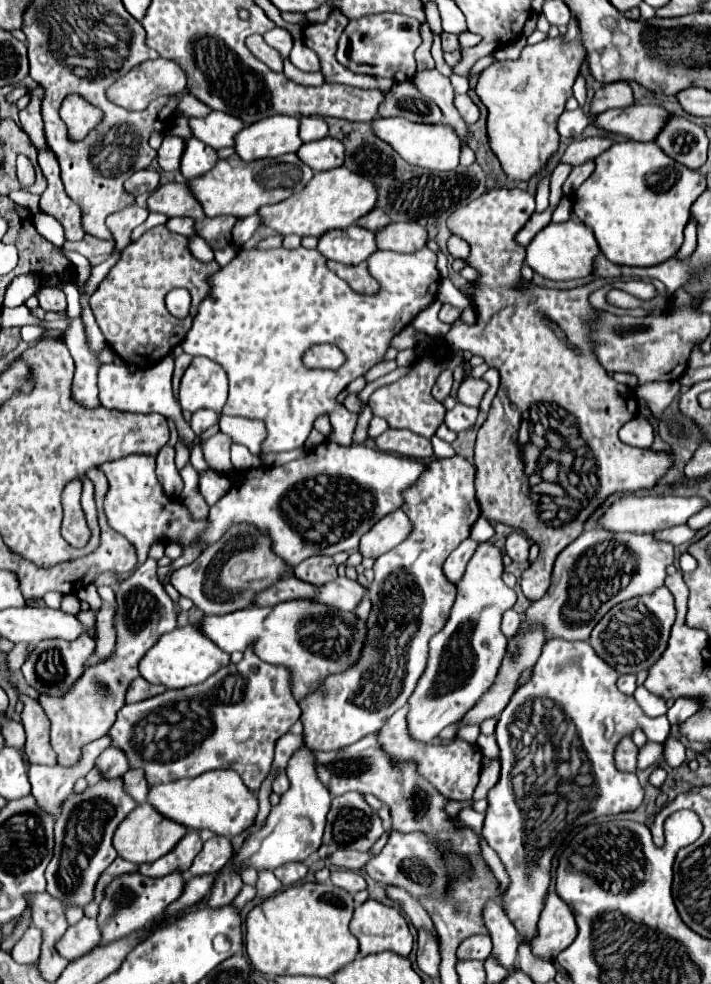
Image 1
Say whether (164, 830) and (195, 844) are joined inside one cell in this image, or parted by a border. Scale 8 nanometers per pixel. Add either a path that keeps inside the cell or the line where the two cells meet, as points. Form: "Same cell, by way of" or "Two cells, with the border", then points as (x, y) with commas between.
Two cells, with the border (139, 866), (142, 863), (157, 861), (160, 857), (170, 853), (186, 836), (189, 830)

